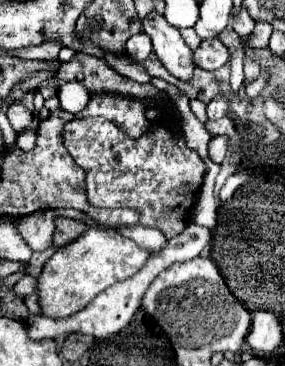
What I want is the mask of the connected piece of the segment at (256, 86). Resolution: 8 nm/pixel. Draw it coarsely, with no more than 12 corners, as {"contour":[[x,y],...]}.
{"contour":[[267,73],[246,86],[246,95],[253,100],[262,91]]}

